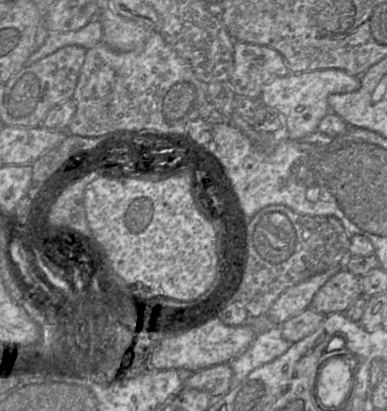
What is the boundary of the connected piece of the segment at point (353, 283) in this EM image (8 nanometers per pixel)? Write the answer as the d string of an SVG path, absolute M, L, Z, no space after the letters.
M341 269L316 292L310 308L325 316L344 313L360 296L362 286L359 277L346 269Z

